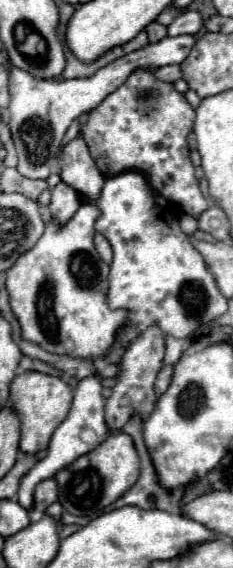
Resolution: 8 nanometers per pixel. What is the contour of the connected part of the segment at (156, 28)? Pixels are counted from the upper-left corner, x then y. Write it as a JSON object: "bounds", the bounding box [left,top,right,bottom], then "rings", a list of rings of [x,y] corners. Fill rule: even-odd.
{"bounds":[146,21,166,43],"rings":[[[152,21],[152,23],[146,27],[146,31],[148,31],[148,37],[150,37],[152,43],[156,43],[156,41],[160,41],[160,39],[166,37],[166,27],[160,25],[158,21]]]}

